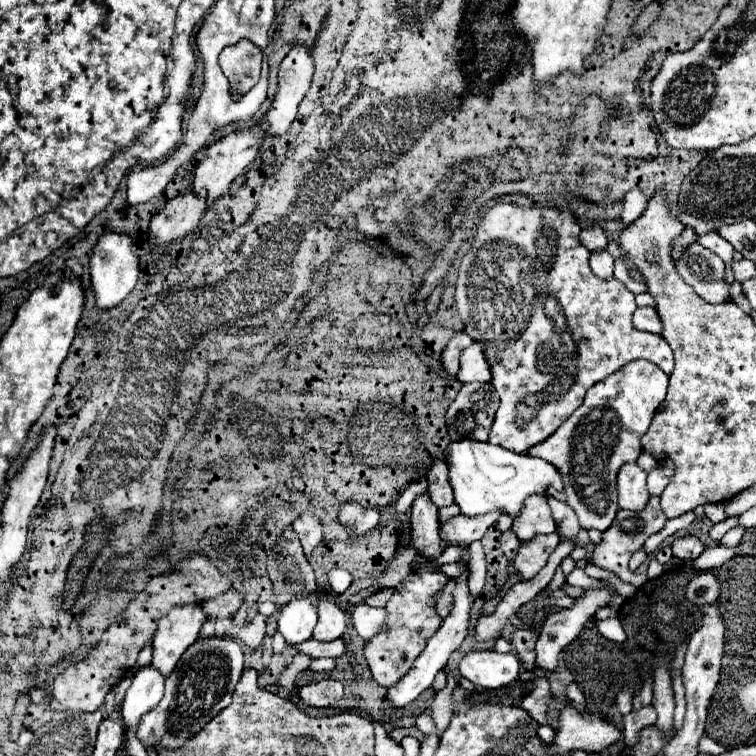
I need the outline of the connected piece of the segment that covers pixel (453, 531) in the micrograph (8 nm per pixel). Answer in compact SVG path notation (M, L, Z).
M488 512L484 516L454 516L440 526L440 538L448 544L470 544L480 540L484 532L500 518L500 512Z

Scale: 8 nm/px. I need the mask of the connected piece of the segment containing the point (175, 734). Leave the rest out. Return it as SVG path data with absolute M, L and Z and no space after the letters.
M206 638L194 642L178 660L176 670L166 678L166 690L160 704L148 712L136 732L138 740L148 746L170 746L180 748L188 744L196 732L208 724L220 710L230 704L232 692L244 672L242 648L232 638Z

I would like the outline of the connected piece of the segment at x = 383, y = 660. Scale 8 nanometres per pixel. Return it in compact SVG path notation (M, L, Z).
M424 566L418 572L410 574L404 580L404 584L400 588L396 588L394 596L388 600L386 624L390 630L386 634L378 634L372 640L368 640L366 648L364 648L366 662L372 670L374 680L380 686L394 688L400 682L400 678L404 678L404 674L408 674L408 670L412 668L412 662L420 656L420 652L426 648L426 642L440 628L442 622L440 622L436 610L432 606L428 606L428 598L434 596L446 582L448 582L446 576L440 576Z

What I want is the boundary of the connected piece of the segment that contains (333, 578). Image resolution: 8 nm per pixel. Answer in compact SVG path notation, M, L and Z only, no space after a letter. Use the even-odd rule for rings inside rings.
M332 570L330 576L328 576L328 586L334 590L334 592L346 592L348 586L352 584L352 578L346 570Z

